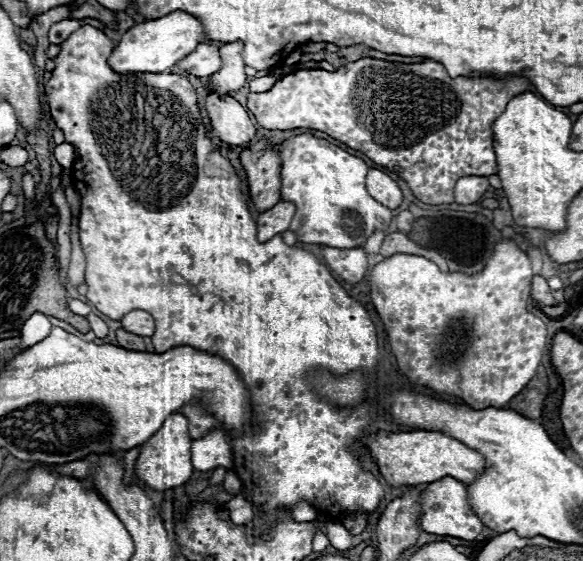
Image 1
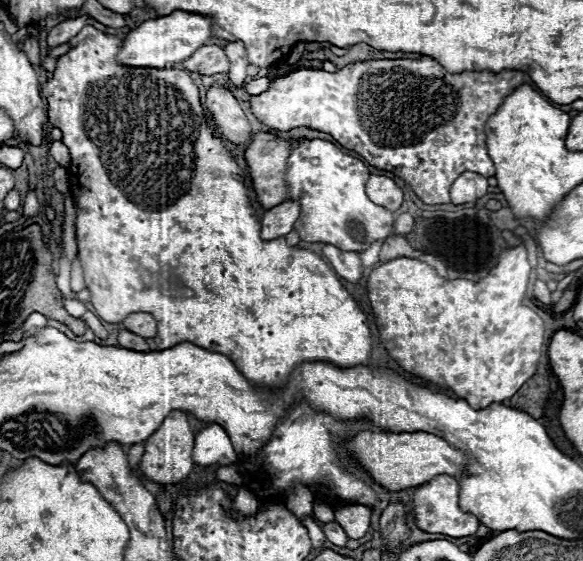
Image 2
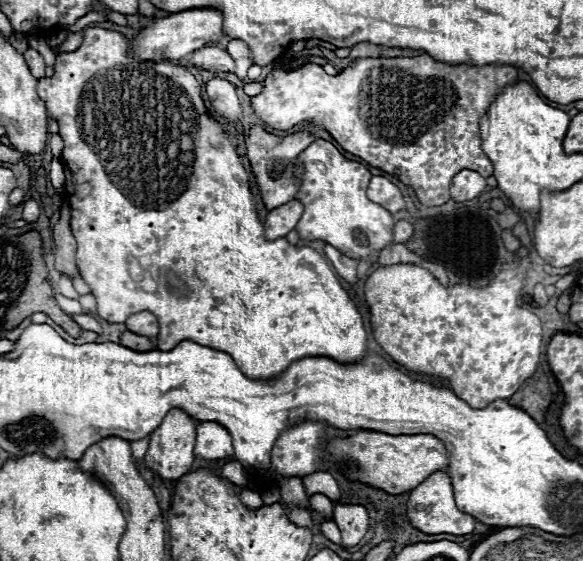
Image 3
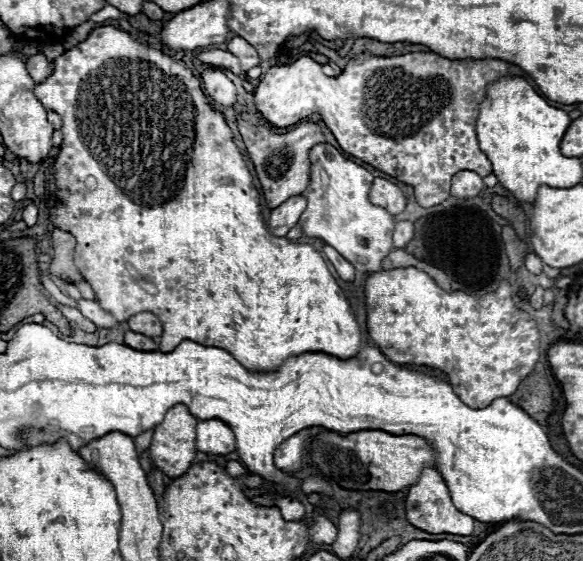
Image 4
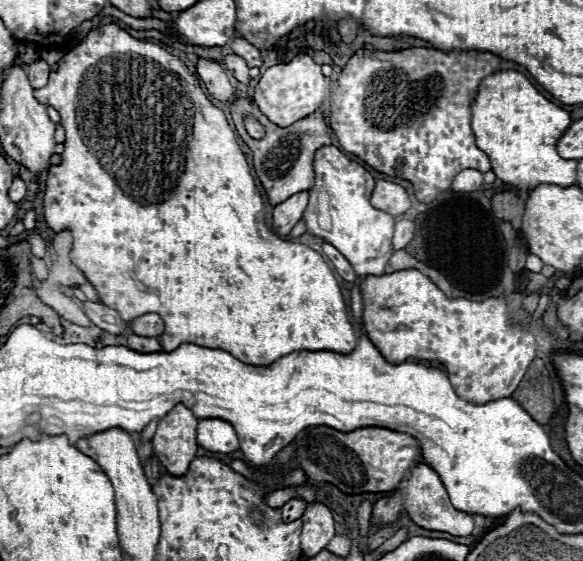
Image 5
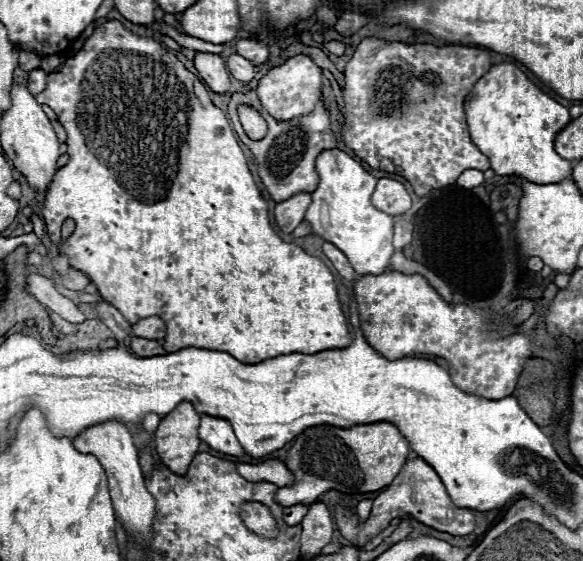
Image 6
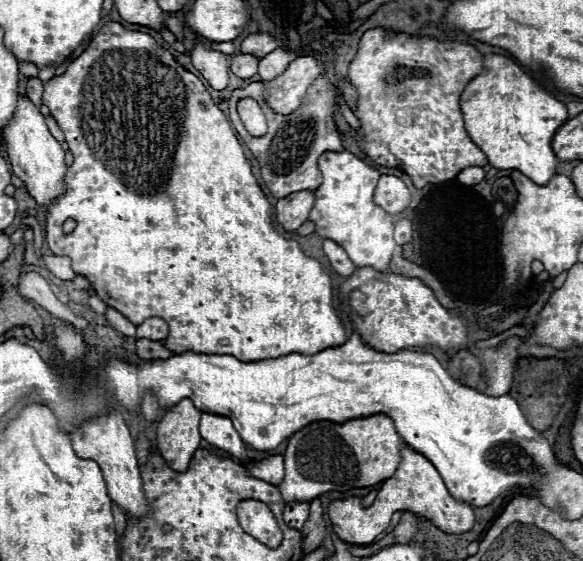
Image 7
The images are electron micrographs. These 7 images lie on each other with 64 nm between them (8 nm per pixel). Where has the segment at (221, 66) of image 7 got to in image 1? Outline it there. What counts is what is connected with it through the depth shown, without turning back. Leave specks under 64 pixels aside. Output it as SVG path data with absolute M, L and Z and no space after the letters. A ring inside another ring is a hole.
M210 92L206 98L206 112L210 116L214 134L230 146L240 146L254 138L256 130L248 118L248 112L234 98Z

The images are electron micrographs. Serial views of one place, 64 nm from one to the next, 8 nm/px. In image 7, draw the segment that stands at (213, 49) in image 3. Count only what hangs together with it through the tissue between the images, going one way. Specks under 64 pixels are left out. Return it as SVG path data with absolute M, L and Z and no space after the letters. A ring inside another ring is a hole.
M236 54L236 56L232 56L232 72L238 78L252 78L258 72L258 62L260 62L260 58L256 58L256 56Z

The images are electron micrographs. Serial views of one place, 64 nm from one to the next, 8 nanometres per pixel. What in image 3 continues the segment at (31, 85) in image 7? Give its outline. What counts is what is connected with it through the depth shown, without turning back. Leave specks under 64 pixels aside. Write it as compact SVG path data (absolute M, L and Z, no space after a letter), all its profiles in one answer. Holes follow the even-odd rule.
M28 48L24 52L24 58L26 58L26 64L32 72L34 78L44 78L46 76L46 64L44 64L44 58L34 50L34 48Z

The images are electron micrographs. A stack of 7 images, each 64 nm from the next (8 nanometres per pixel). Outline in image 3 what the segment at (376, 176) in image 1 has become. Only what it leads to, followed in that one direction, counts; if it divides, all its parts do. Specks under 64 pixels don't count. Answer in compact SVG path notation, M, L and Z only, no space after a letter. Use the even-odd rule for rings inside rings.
M374 176L368 186L368 198L380 206L384 206L388 212L398 212L404 208L404 198L398 186L394 186L390 180L382 176Z

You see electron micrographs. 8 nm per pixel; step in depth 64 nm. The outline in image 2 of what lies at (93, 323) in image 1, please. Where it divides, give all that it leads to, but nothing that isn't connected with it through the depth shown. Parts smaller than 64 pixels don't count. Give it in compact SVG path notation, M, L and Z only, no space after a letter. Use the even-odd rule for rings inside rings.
M86 312L84 316L82 316L82 320L84 320L84 324L98 336L98 338L106 338L106 328L102 326L102 322L100 322L100 318L96 316L96 314L92 314L92 312Z

